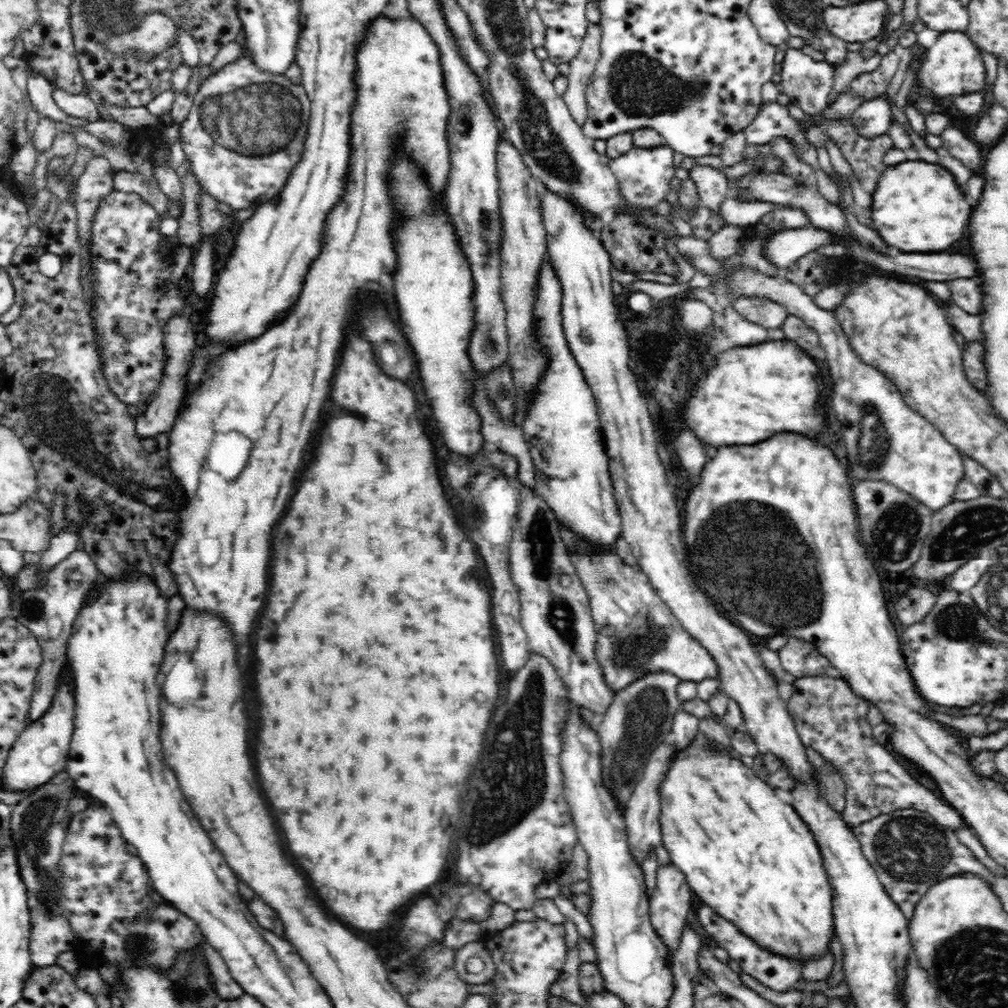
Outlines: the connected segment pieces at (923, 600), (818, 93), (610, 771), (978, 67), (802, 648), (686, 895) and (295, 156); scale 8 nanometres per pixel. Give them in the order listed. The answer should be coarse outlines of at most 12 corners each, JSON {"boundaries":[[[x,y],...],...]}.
{"boundaries":[[[914,584],[894,604],[902,626],[934,607],[937,593]],[[788,48],[782,90],[806,114],[828,108],[834,65]],[[679,678],[615,692],[596,727],[604,786],[625,812],[635,778],[672,737]],[[963,32],[928,48],[915,86],[944,98],[986,88],[983,57]],[[787,637],[777,650],[796,679],[834,673],[830,661],[802,639]],[[674,863],[659,865],[650,920],[674,956],[695,893]],[[248,57],[179,125],[203,190],[274,201],[302,160],[302,83]]]}

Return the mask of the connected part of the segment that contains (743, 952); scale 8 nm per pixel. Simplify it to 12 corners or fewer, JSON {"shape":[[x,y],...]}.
{"shape":[[702,905],[702,928],[744,973],[778,992],[800,980],[799,962],[766,953]]}

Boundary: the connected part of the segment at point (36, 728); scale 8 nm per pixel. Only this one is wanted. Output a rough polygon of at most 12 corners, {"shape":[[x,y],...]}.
{"shape":[[73,672],[12,745],[4,790],[46,784],[67,768]]}

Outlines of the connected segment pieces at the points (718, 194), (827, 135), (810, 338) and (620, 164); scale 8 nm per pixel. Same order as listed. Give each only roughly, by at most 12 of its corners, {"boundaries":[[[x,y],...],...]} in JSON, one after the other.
{"boundaries":[[[694,165],[688,178],[700,205],[717,212],[736,196],[720,166]],[[824,119],[806,132],[808,143],[837,144],[856,180],[883,174],[893,147],[888,135],[868,139],[849,119]],[[789,314],[781,329],[803,352],[825,359],[818,335]],[[668,145],[608,158],[630,208],[664,202],[674,176]]]}

